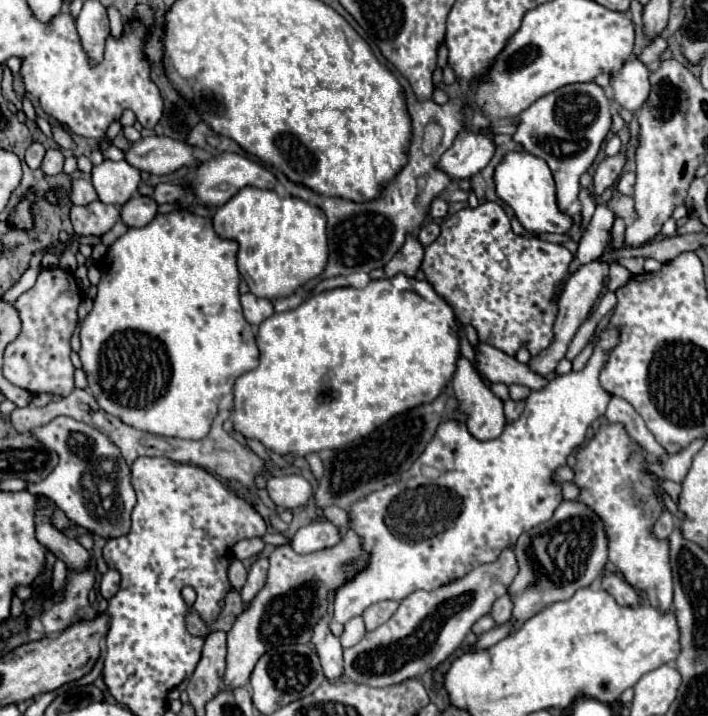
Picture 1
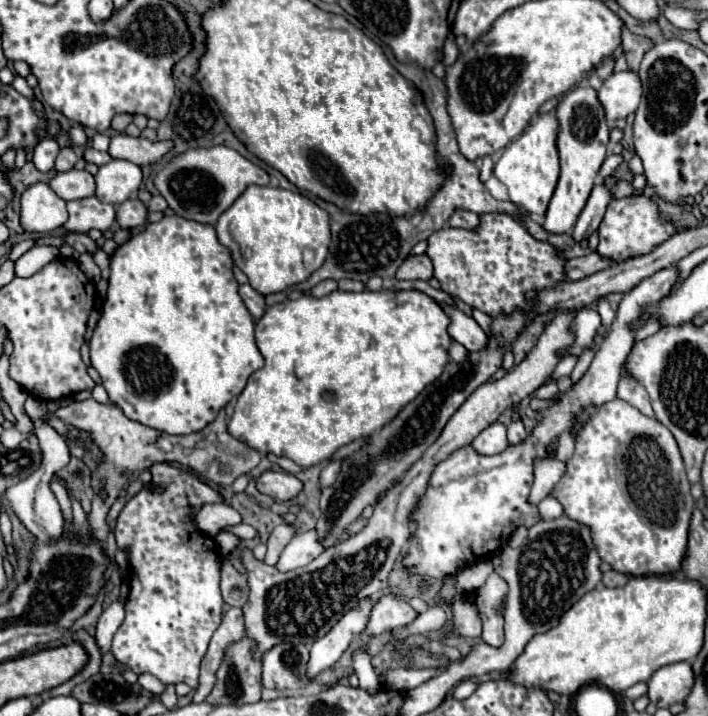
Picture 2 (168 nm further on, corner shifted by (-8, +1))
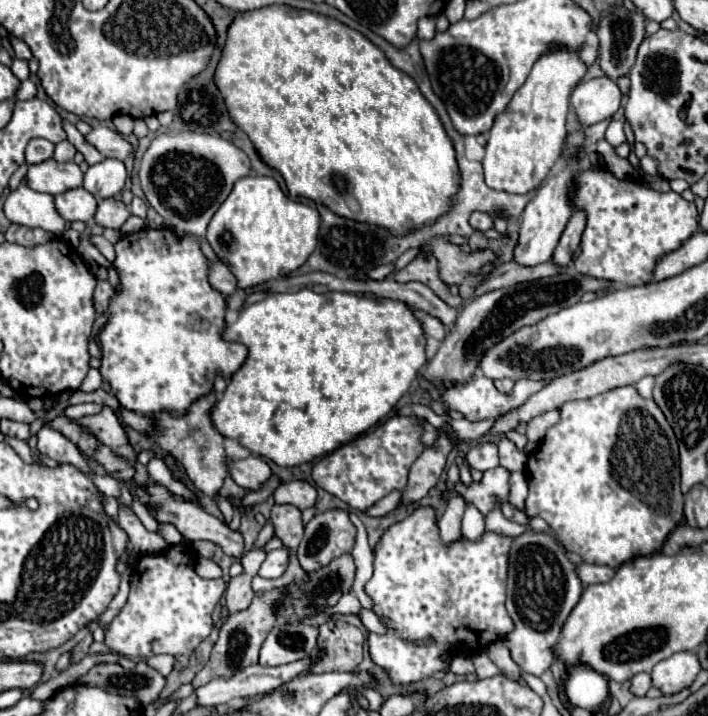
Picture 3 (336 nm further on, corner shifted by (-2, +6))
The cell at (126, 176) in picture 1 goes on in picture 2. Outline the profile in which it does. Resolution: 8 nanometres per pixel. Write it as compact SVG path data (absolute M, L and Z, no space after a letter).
M111 160L95 174L95 196L107 204L121 204L141 186L141 168L127 160Z

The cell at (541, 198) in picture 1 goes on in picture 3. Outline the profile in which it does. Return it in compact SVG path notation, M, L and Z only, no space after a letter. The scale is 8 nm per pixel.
M553 49L551 53L537 59L523 87L513 95L509 109L497 115L483 157L485 183L491 189L525 195L535 191L563 153L563 141L567 135L565 121L569 115L569 95L577 85L587 67L573 51Z

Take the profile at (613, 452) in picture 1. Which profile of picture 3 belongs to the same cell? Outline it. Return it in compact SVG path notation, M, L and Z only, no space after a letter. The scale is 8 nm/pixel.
M631 385L617 387L615 391L607 391L603 395L593 397L593 399L571 401L571 403L561 405L561 421L547 431L545 439L539 445L539 451L533 453L533 455L529 455L529 461L527 461L527 479L529 479L529 497L525 501L525 513L529 517L541 517L541 519L545 519L549 523L549 527L555 531L555 535L559 535L559 539L563 539L563 545L567 545L567 551L581 555L585 563L597 563L597 565L607 565L607 567L617 569L623 563L629 563L631 559L653 555L653 553L657 553L663 547L667 535L683 519L683 499L685 497L683 497L681 487L679 487L679 451L677 451L677 439L675 439L673 429L669 427L667 419L663 417L663 413L655 405L655 401L653 399L639 397L639 393L635 391L635 387L631 387Z

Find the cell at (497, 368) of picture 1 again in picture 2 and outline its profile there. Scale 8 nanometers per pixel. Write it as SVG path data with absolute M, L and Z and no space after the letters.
M439 302L439 306L445 310L445 314L451 320L447 332L453 340L463 344L469 352L477 352L487 344L487 334L481 330L481 326L471 316L463 314L457 306L449 306L443 302Z

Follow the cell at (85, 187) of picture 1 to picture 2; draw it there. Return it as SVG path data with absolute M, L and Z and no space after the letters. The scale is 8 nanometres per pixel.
M67 170L57 172L49 180L49 188L63 200L81 200L87 196L95 196L95 178L85 170Z

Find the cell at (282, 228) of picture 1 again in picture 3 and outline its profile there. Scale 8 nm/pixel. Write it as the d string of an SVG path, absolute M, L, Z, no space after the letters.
M243 177L213 215L207 227L207 241L217 257L237 277L241 289L281 279L299 269L317 245L319 211L291 201L273 177Z

